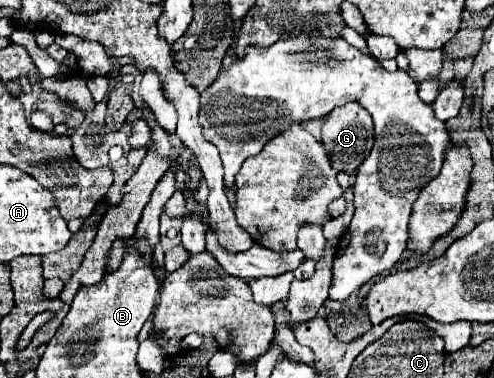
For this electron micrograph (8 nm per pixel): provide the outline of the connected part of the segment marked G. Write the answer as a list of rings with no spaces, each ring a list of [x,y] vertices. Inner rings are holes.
[[[347,102],[345,106],[333,110],[325,118],[321,134],[323,134],[321,142],[327,150],[331,166],[339,172],[343,170],[343,172],[349,172],[349,174],[353,174],[359,168],[359,164],[369,156],[373,142],[375,142],[375,128],[373,128],[371,114],[359,102]]]

